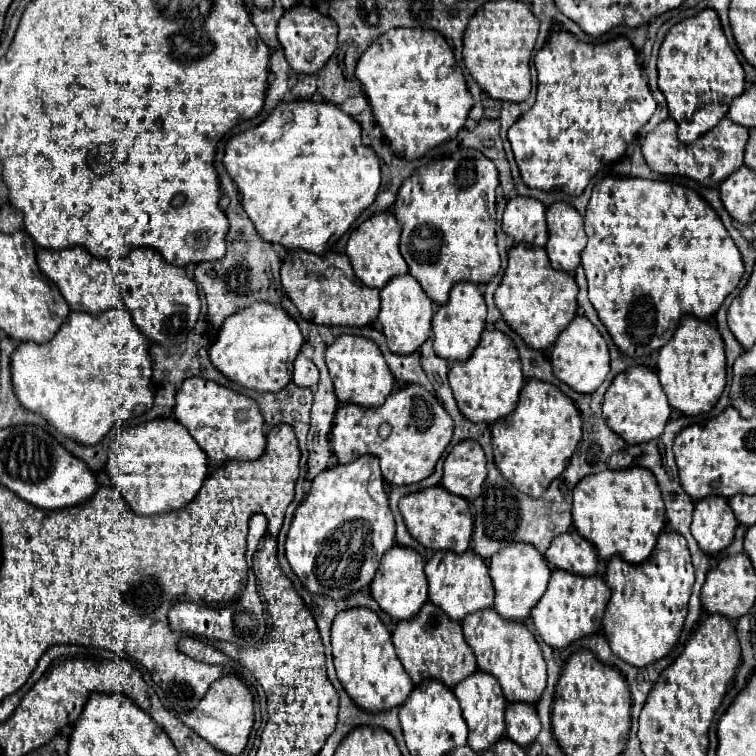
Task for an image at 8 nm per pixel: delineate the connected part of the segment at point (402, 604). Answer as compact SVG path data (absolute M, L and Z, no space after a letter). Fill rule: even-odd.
M392 546L386 556L382 558L382 564L370 584L372 598L378 602L378 606L392 618L392 620L410 620L410 616L416 616L418 608L428 602L428 582L424 576L424 560L422 556L406 546Z

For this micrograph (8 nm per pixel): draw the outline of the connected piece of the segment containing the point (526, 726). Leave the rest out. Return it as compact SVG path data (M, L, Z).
M514 702L506 708L506 736L522 748L528 748L540 732L540 720L536 714L536 706Z

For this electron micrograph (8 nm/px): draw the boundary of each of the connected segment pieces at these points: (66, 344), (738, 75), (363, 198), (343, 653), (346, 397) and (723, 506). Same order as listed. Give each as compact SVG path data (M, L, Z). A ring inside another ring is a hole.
M120 306L120 308L114 308L114 310L106 310L102 314L88 314L88 312L70 312L66 322L62 324L62 328L58 330L58 334L48 342L48 344L36 344L36 342L22 342L18 344L18 348L14 350L12 354L12 382L14 382L14 390L16 390L16 396L18 400L22 402L22 406L30 412L36 412L40 416L44 416L58 432L62 432L64 436L68 436L70 440L74 442L80 442L84 446L92 446L92 444L98 444L106 434L108 430L122 422L122 420L130 420L134 416L140 416L144 412L148 412L152 408L152 402L154 402L154 392L152 392L152 362L150 362L150 342L146 340L146 336L134 326L132 322L132 316L130 312Z
M706 8L668 30L658 52L658 88L666 96L670 118L678 124L678 136L686 144L716 128L728 114L732 98L744 92L744 70L714 10Z
M292 100L292 102L280 102L270 116L256 128L246 130L242 134L236 134L228 144L226 144L226 154L224 154L224 166L230 174L230 178L236 182L240 196L242 196L242 206L246 210L246 214L250 216L250 220L254 222L258 234L266 240L266 242L276 242L282 244L288 250L306 250L306 252L314 252L314 254L324 254L328 248L328 240L332 236L342 236L344 232L348 232L348 228L354 224L354 220L362 214L362 210L366 210L374 200L376 200L376 192L380 186L380 162L378 156L374 154L374 150L370 146L362 144L362 128L360 124L344 114L338 106L330 104L330 102L308 102L308 100Z
M350 608L340 612L332 624L332 656L338 680L354 704L366 712L384 712L400 706L410 696L414 684L402 670L388 630L368 608Z
M340 336L326 348L326 366L330 372L330 378L334 382L336 398L342 404L356 404L364 408L382 406L388 394L394 388L394 376L390 368L386 368L386 360L378 346L362 336Z
M708 496L696 502L692 536L708 556L718 554L730 546L730 542L734 540L736 526L736 516L728 506L726 498Z

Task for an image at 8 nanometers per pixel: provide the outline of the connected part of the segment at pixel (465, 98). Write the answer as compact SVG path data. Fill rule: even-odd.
M394 28L378 36L360 56L356 76L394 154L406 160L422 158L428 150L454 140L474 106L462 68L436 30Z

